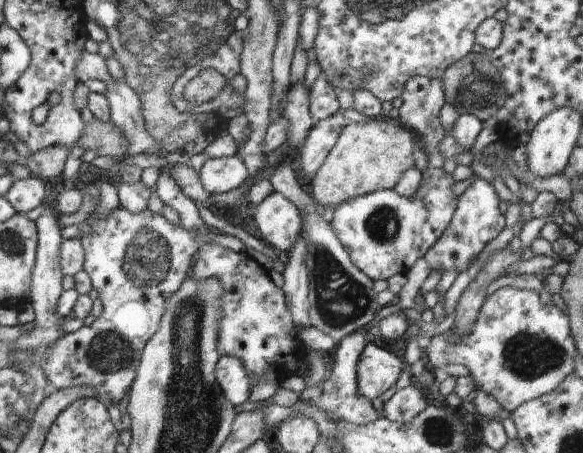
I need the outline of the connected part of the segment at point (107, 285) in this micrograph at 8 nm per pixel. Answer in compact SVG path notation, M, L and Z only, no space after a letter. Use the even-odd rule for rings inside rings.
M121 205L97 217L90 214L78 225L77 239L84 249L83 270L89 276L92 289L98 293L98 298L104 305L102 314L89 326L63 334L54 346L50 346L37 354L44 365L43 371L55 389L65 389L71 386L87 386L96 391L96 395L107 406L117 404L136 376L137 366L145 344L157 333L162 315L166 312L168 297L171 297L190 273L191 259L199 251L204 242L218 245L235 253L246 252L246 247L239 238L231 234L223 234L218 230L187 231L181 224L173 225L161 214L154 214L148 208L137 213L131 213Z

